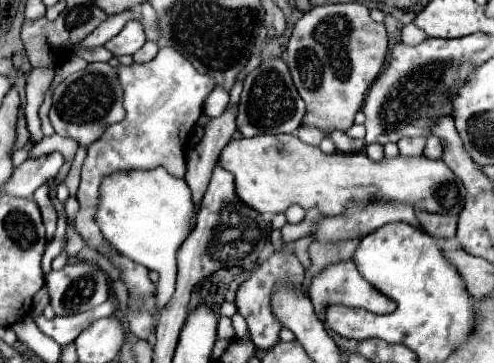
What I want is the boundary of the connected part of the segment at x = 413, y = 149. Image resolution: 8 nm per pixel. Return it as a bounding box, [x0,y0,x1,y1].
[398,137,426,155]

